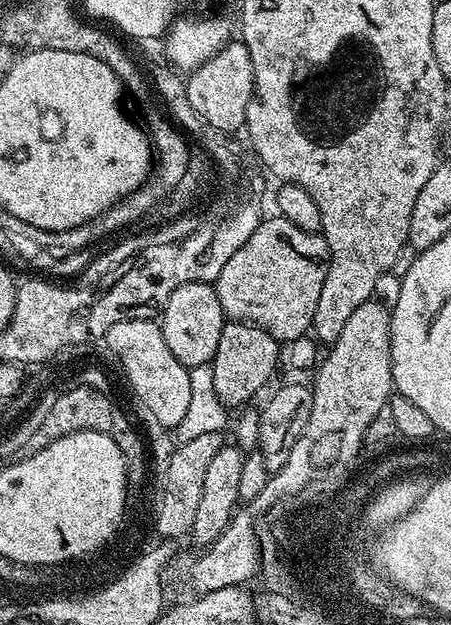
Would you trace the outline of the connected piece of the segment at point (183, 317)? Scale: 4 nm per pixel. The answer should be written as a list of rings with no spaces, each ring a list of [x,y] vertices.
[[[189,282],[178,286],[161,313],[165,343],[169,345],[169,350],[173,350],[173,358],[177,358],[177,362],[184,364],[188,370],[214,360],[224,323],[225,317],[214,283]]]

